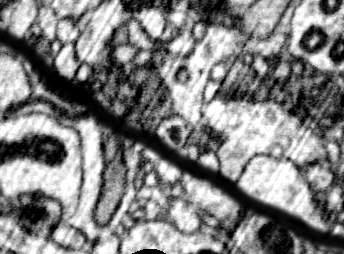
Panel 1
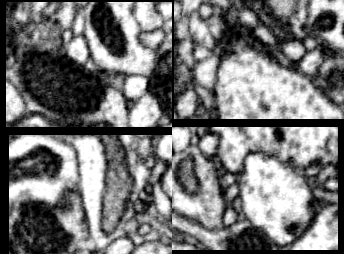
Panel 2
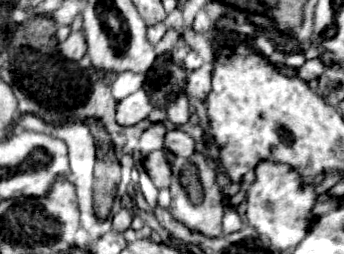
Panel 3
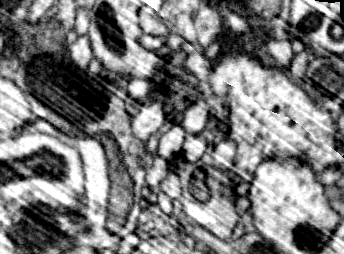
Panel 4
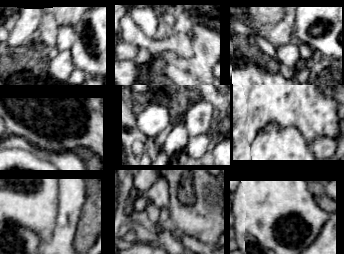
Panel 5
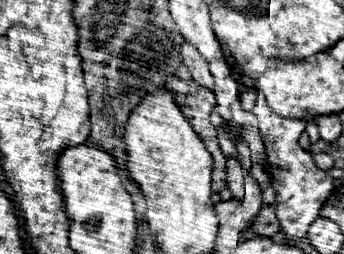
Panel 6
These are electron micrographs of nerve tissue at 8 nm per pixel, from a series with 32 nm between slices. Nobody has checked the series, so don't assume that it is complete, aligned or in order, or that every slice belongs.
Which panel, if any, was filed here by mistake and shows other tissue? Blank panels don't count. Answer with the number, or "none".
6

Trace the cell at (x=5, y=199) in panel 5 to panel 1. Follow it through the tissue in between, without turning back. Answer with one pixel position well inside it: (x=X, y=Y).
(x=30, y=154)

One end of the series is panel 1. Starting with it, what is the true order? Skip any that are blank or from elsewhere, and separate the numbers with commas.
1, 5, 4, 2, 3

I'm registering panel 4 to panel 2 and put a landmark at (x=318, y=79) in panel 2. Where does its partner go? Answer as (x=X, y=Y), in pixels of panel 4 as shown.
(x=308, y=82)

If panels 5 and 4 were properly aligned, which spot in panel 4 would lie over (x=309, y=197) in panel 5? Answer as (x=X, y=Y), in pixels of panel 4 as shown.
(x=327, y=200)

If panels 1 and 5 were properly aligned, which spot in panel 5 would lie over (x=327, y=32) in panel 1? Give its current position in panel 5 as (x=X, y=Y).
(x=331, y=21)

